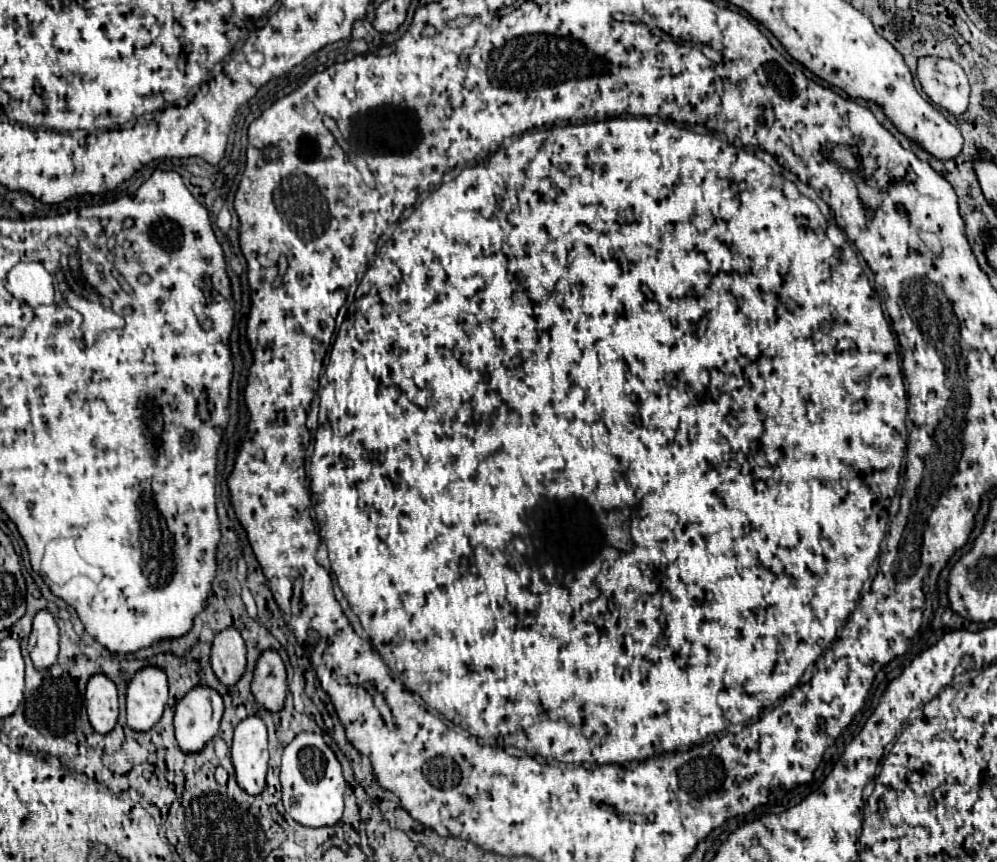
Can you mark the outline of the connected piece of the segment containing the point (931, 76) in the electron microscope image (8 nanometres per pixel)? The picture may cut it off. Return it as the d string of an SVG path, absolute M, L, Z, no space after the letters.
M925 57L919 61L917 77L929 99L953 115L963 115L969 105L969 83L963 69L951 59Z

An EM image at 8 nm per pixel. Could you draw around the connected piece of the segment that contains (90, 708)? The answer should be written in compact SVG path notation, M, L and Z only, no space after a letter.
M93 675L87 683L87 715L93 729L101 735L109 733L119 717L117 689L105 675Z

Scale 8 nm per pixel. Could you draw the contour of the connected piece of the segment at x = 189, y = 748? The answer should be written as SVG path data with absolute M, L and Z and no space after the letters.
M209 687L191 689L175 707L175 735L183 753L199 753L219 731L223 699Z

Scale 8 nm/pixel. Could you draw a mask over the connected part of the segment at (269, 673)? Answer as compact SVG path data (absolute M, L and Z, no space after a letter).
M265 651L255 667L251 691L259 705L267 711L277 713L283 709L285 695L287 695L287 679L285 679L285 665L277 651Z

